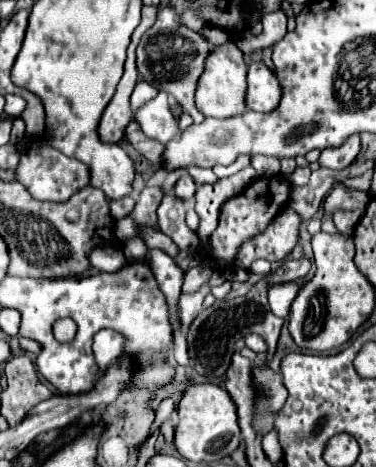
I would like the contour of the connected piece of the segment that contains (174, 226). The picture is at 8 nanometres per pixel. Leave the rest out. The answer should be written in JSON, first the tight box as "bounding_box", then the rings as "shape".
{"bounding_box":[157,193,199,251],"shape":[[[167,193],[157,209],[159,229],[169,235],[179,249],[193,251],[199,245],[199,237],[185,223],[185,201],[173,193]]]}

